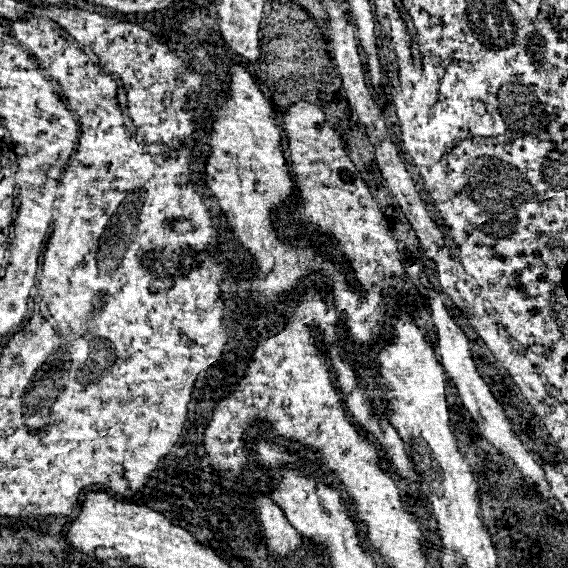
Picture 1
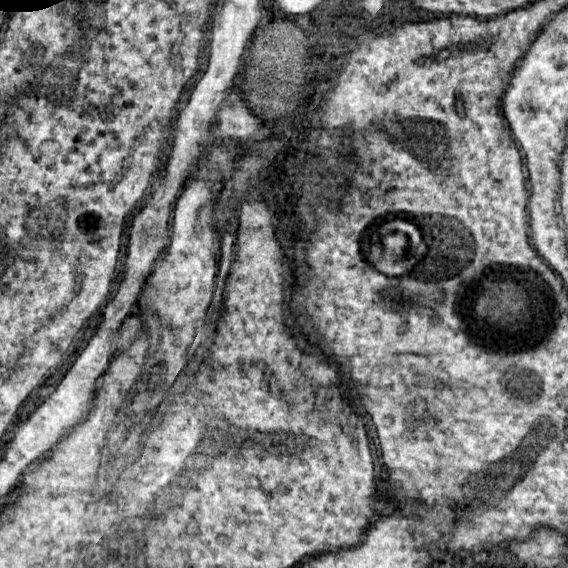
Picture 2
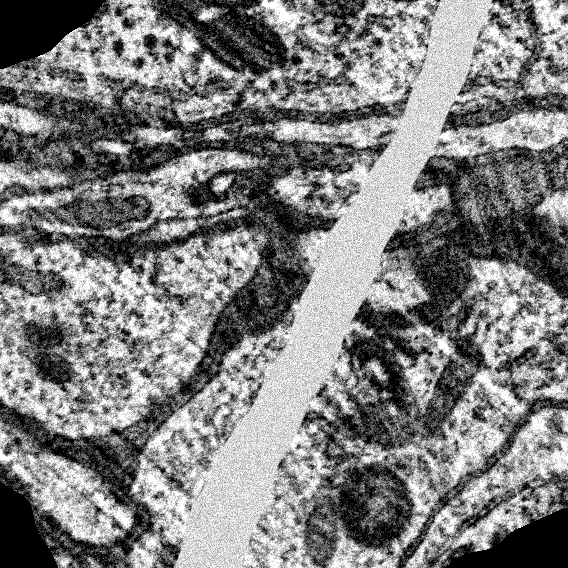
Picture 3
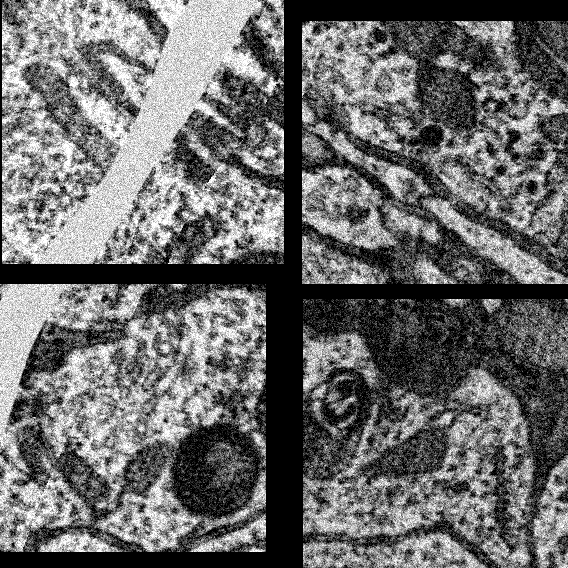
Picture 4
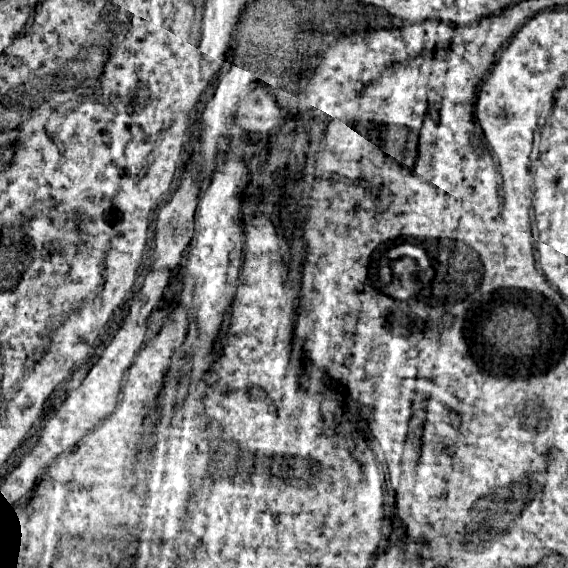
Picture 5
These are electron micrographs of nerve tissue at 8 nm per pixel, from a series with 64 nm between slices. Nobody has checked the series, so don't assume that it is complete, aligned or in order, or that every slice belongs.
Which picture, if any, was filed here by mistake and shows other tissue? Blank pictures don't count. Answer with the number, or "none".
none

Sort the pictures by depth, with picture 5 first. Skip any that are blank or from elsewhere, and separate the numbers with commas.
5, 2, 4, 3, 1

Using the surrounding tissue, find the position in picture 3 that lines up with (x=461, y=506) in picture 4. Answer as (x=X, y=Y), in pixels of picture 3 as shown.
(x=535, y=372)

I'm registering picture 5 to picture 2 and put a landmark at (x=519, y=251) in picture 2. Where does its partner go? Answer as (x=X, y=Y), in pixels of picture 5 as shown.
(x=527, y=276)

